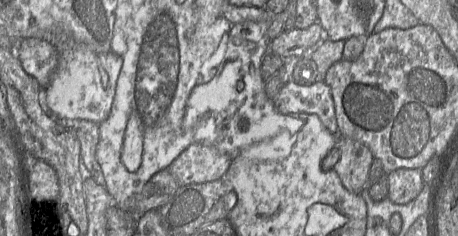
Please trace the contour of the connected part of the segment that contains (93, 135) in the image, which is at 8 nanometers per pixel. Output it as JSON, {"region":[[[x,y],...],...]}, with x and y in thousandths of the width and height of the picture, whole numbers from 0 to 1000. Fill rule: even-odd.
{"region":[[[179,504],[144,508],[144,521],[166,559],[175,606],[175,665],[188,746],[199,746],[214,784],[229,792],[229,754],[210,674],[216,525]]]}

